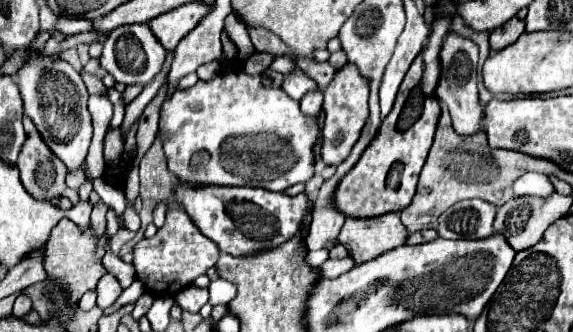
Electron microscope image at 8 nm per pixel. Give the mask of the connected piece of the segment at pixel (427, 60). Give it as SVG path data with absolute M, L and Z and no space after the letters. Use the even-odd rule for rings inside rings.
M450 16L434 20L428 48L410 66L398 90L392 112L384 118L376 138L364 150L356 166L340 180L340 186L336 186L336 194L332 202L336 210L340 210L346 218L376 218L388 212L398 212L412 202L412 196L416 192L416 182L426 162L428 150L432 146L438 116L440 116L440 104L434 98L434 88L440 78L438 54L440 54L446 30L450 28L450 20L452 20ZM426 66L430 66L428 74L426 74ZM394 164L402 164L402 182L396 188L390 188L386 180Z

